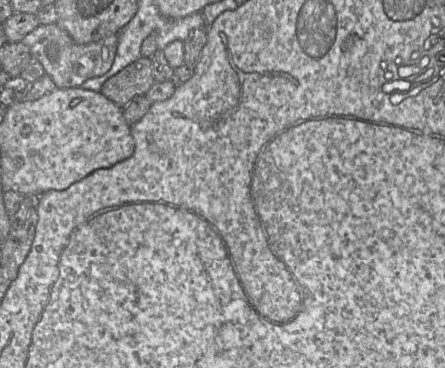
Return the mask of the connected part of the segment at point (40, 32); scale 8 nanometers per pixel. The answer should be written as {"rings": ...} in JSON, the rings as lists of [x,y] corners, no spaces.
{"rings":[[[56,23],[39,25],[21,42],[25,44],[33,58],[37,59],[51,78],[56,88],[80,87],[86,80],[102,76],[111,68],[118,46],[117,34],[111,34],[104,39],[79,45]]]}

